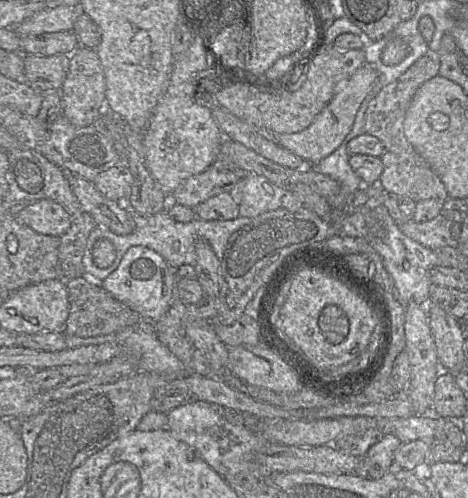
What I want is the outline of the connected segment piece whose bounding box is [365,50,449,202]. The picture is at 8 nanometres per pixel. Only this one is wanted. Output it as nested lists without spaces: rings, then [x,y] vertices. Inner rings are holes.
[[[429,50],[396,81],[383,87],[367,107],[365,133],[378,138],[383,144],[384,152],[380,157],[383,171],[379,182],[390,196],[407,196],[416,202],[428,199],[446,201],[449,198],[445,185],[408,142],[403,129],[405,115],[414,94],[423,83],[439,76],[439,68],[439,55]]]

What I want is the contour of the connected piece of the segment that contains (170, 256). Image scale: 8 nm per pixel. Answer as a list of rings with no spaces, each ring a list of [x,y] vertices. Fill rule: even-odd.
[[[166,211],[158,212],[151,216],[135,213],[135,230],[128,235],[118,235],[104,225],[96,225],[88,237],[86,249],[82,263],[84,267],[84,277],[89,277],[93,281],[102,283],[112,272],[114,272],[123,258],[126,251],[132,246],[145,246],[158,252],[167,263],[178,268],[181,265],[195,266],[197,263],[196,243],[199,239],[205,239],[211,245],[215,255],[221,259],[230,236],[238,229],[249,222],[250,218],[239,216],[233,220],[202,220],[195,218],[190,222],[178,222]],[[101,238],[111,241],[115,247],[116,257],[111,266],[99,268],[93,261],[92,248],[95,242]]]

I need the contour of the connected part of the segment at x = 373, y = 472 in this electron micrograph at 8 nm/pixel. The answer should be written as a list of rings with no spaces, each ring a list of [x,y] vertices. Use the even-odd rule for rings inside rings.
[[[386,434],[383,439],[371,446],[360,459],[360,474],[371,480],[382,478],[393,469],[394,453],[401,445],[400,439],[393,434]]]

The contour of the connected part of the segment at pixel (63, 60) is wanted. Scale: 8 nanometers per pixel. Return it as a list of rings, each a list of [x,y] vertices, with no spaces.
[[[24,55],[26,82],[41,93],[58,91],[66,79],[70,55]]]

